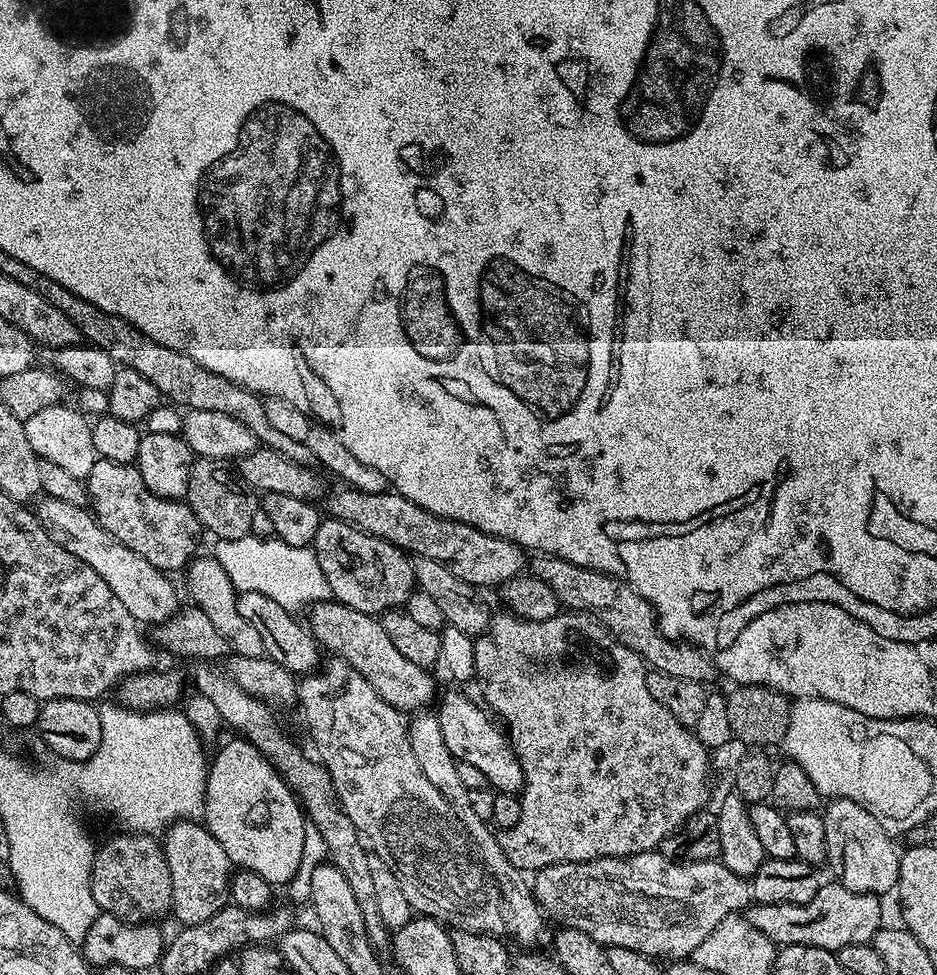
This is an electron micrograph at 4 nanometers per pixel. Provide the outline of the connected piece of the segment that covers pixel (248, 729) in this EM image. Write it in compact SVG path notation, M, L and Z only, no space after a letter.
M200 666L196 672L196 688L212 703L212 708L233 728L233 733L251 742L268 761L276 767L276 773L287 782L289 788L304 809L305 817L322 834L322 842L326 842L328 860L342 872L347 884L354 890L362 914L365 916L366 934L376 950L387 949L390 944L390 930L382 922L378 914L378 902L374 898L374 874L370 874L370 862L373 857L366 847L360 831L350 822L350 818L340 809L336 791L332 789L330 774L319 759L306 756L296 749L295 744L280 730L276 722L277 713L264 701L246 694L229 675L215 672L215 667Z

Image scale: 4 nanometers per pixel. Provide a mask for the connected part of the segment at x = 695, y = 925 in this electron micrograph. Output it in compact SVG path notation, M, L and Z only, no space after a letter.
M653 850L633 856L603 856L586 862L546 866L534 876L536 903L545 917L553 916L557 920L557 925L582 930L602 945L634 950L653 958L691 957L702 938L706 938L722 918L743 913L749 907L750 884L745 877L726 870L719 859L681 862L662 853Z

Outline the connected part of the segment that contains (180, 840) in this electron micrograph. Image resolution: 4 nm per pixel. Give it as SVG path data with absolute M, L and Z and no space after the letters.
M179 820L163 833L162 843L166 866L170 866L171 915L176 915L184 926L214 918L214 914L218 914L218 910L229 903L228 881L232 879L234 871L232 860L226 850L222 850L222 842L218 842L218 838L214 838L214 834L210 834L203 823Z

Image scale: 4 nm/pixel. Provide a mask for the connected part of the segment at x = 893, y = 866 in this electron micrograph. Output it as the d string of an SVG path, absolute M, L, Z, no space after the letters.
M833 799L827 803L822 815L827 846L826 860L840 874L839 883L855 892L870 892L879 897L899 885L901 849L896 849L897 841L884 829L880 820L870 814L870 810L858 806L858 802Z

